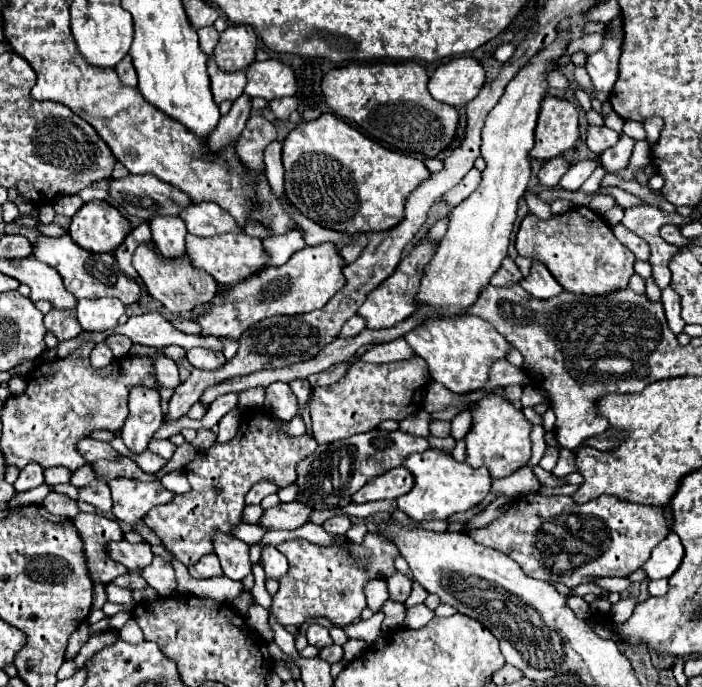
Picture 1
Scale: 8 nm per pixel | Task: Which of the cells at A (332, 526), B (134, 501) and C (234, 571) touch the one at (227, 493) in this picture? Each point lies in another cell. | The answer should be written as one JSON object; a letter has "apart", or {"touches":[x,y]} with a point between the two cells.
{"A":"apart","B":{"touches":[159,505]},"C":{"touches":[213,537]}}

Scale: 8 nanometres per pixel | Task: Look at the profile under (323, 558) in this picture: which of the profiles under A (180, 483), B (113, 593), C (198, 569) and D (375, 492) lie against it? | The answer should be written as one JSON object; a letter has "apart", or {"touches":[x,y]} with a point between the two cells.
{"A":"apart","B":"apart","C":"apart","D":"apart"}

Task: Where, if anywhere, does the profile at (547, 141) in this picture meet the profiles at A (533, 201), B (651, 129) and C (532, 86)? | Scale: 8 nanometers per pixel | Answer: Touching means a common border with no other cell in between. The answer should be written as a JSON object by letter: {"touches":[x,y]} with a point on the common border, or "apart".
{"A":"apart","B":"apart","C":{"touches":[535,126]}}

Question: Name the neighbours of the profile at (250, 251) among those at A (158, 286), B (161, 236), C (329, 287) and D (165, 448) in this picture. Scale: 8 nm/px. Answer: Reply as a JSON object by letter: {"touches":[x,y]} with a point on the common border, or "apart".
{"A":{"touches":[202,270]},"B":{"touches":[184,245]},"C":{"touches":[248,277]},"D":"apart"}

